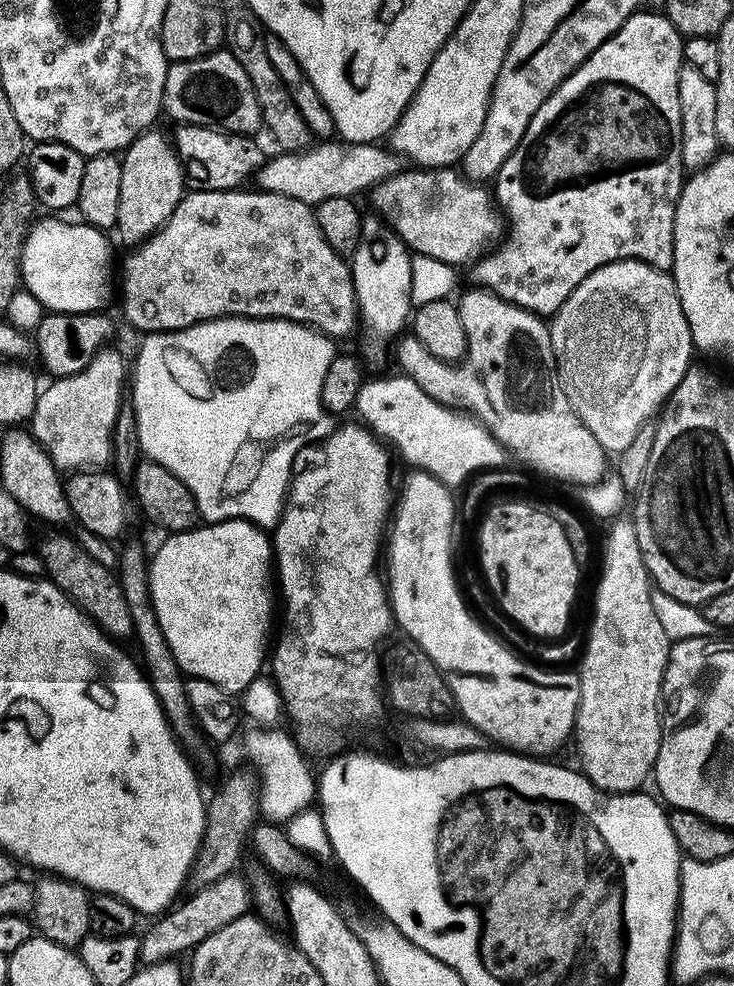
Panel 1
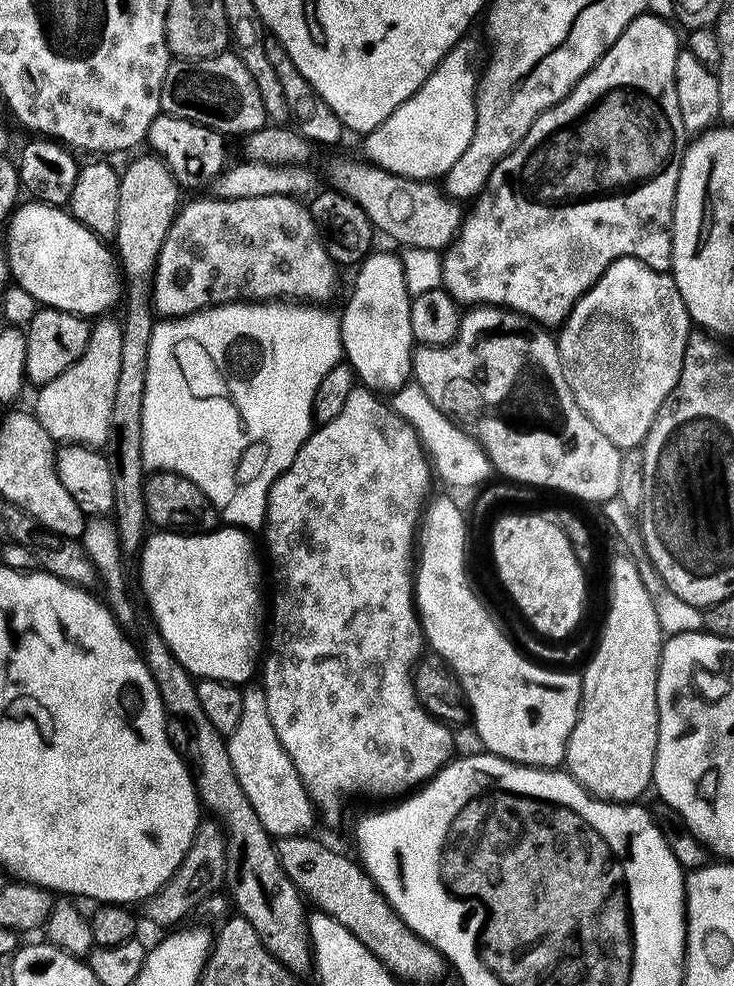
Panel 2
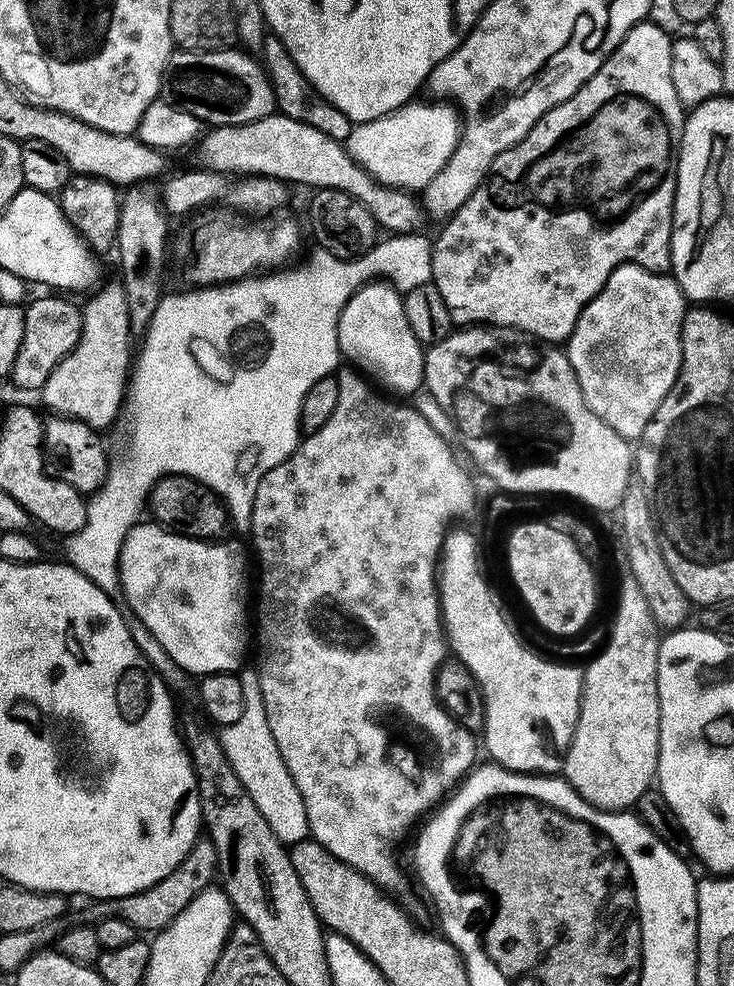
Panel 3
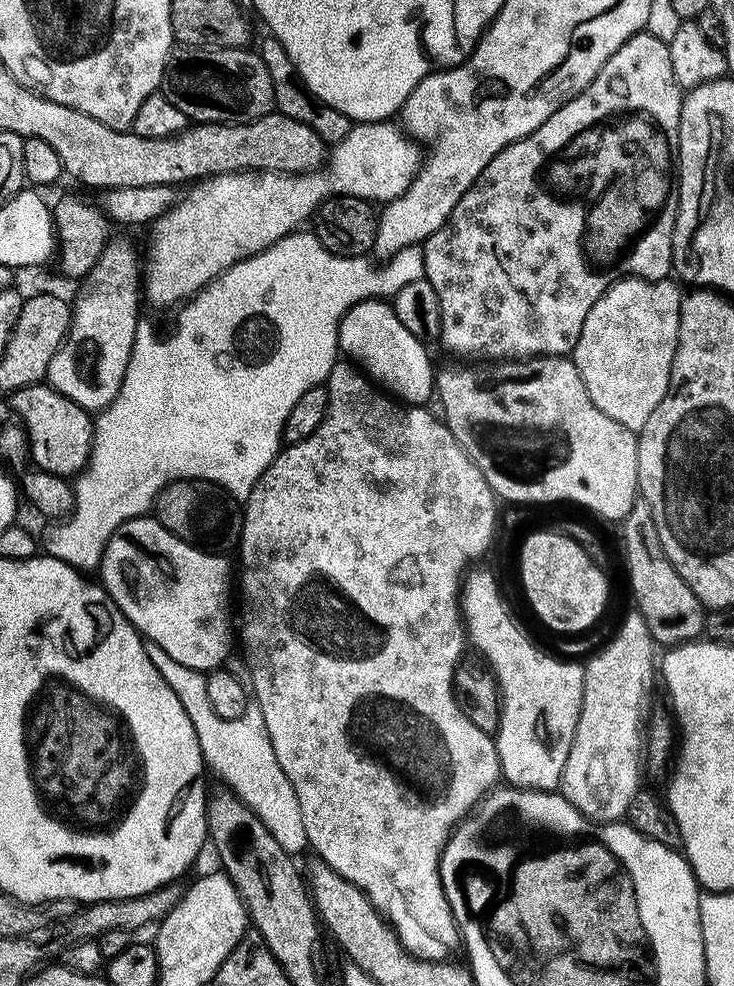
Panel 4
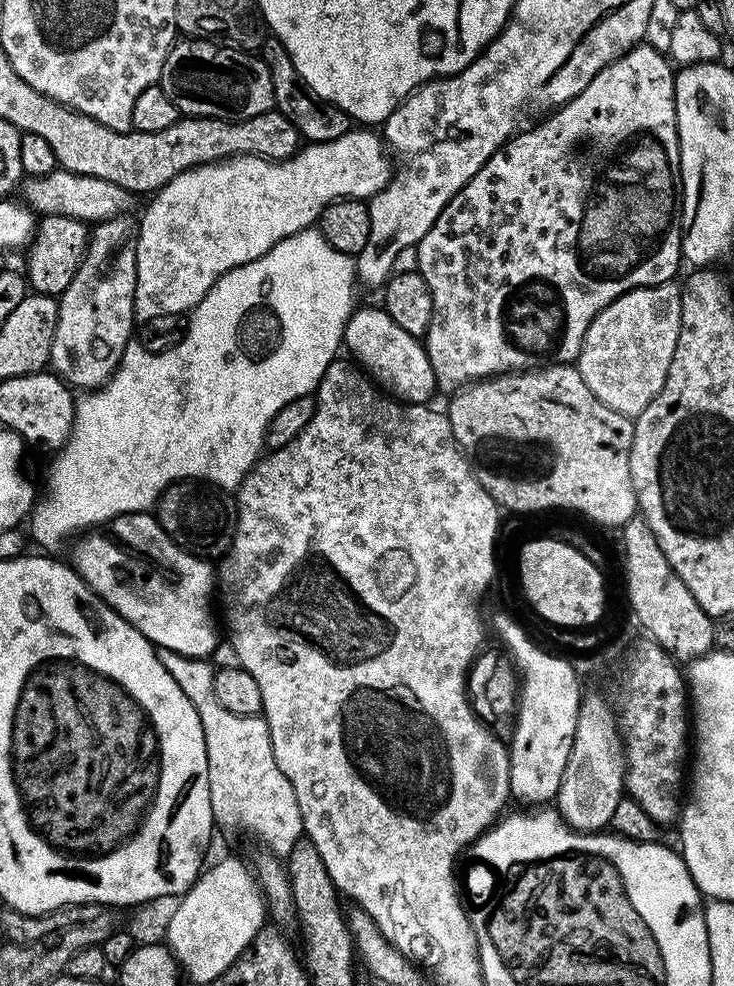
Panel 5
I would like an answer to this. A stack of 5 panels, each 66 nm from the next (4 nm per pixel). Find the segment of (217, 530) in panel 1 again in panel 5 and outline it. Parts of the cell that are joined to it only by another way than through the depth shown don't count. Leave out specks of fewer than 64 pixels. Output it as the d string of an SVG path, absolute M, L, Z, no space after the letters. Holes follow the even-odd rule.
M129 512L127 516L117 516L115 520L111 521L107 525L106 530L92 530L87 534L81 535L79 539L75 541L76 549L72 552L71 563L74 565L80 576L88 583L88 587L96 593L97 596L101 596L106 603L112 609L119 614L123 620L133 624L144 637L156 645L159 648L169 648L171 652L177 652L178 655L194 656L197 658L208 658L211 657L212 651L215 650L218 643L218 636L212 629L212 600L214 604L214 568L212 568L207 559L194 556L191 552L181 548L179 544L175 544L170 537L168 532L163 526L160 525L160 521L156 519L155 515L149 514L148 512Z

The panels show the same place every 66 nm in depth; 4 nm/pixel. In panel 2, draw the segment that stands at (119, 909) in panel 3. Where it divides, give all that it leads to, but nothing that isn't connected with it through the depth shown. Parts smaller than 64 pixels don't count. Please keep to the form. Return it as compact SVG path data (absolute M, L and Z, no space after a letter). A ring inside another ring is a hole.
M201 819L196 827L190 850L182 858L178 870L161 886L153 896L143 901L144 916L152 924L167 929L169 926L179 925L194 908L203 902L204 896L212 896L221 891L224 884L224 871L226 870L226 842L224 829L215 819Z

